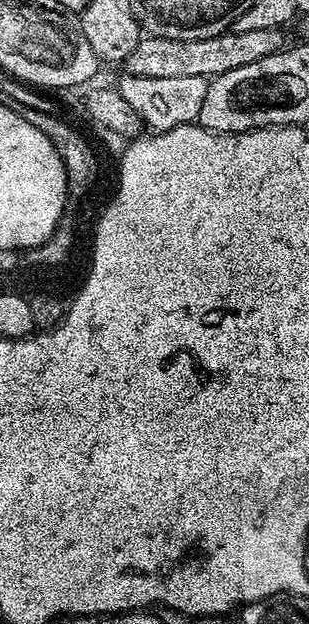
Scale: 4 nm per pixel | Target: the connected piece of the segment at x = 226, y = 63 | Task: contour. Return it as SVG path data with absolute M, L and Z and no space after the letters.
M264 28L248 32L227 31L218 36L209 36L208 39L166 39L163 36L146 35L126 57L124 69L126 73L143 73L152 78L187 75L215 77L281 52L287 44L284 34L282 29Z

